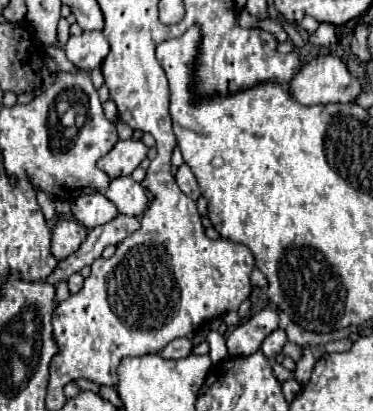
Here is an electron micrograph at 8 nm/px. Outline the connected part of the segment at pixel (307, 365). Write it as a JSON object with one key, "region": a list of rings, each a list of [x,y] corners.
{"region":[[[302,346],[302,350],[304,350],[304,356],[296,362],[294,370],[294,379],[298,384],[306,384],[310,380],[310,374],[312,374],[314,364],[316,364],[316,358],[312,356],[310,346]]]}

